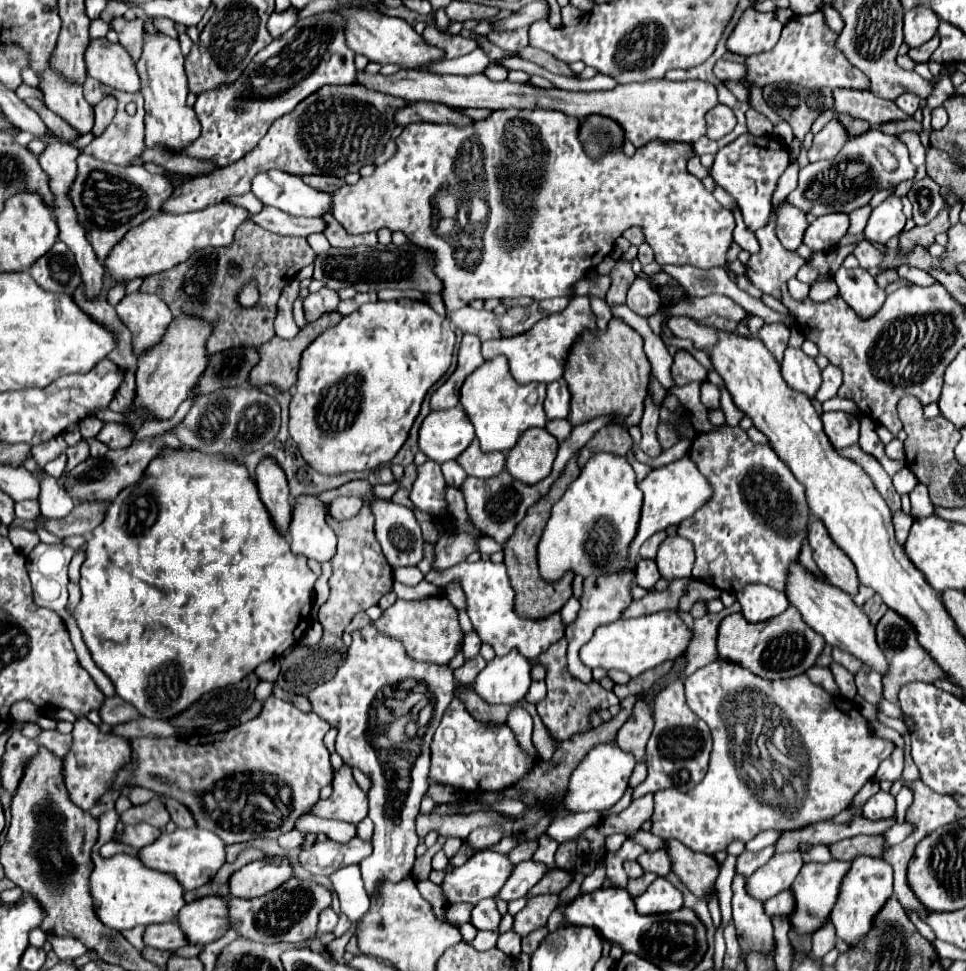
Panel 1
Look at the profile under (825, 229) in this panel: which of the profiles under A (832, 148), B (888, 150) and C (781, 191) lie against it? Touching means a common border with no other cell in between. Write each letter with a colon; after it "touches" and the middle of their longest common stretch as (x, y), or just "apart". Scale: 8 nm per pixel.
A: apart
B: touches (833, 212)
C: apart

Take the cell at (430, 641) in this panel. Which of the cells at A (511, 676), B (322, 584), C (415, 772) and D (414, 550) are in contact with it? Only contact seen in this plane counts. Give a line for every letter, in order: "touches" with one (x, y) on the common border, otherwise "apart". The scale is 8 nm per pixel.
A: apart
B: apart
C: touches (405, 649)
D: apart

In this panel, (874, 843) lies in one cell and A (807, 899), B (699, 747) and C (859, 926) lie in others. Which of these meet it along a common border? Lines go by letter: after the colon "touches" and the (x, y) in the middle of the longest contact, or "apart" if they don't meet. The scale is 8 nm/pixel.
A: touches (841, 859)
B: apart
C: touches (867, 855)

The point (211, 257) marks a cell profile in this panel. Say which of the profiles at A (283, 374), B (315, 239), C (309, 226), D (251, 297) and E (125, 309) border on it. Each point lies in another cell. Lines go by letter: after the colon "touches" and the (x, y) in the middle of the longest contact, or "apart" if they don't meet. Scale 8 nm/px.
A: touches (267, 341)
B: touches (310, 246)
C: touches (273, 231)
D: touches (240, 288)
E: touches (162, 301)

